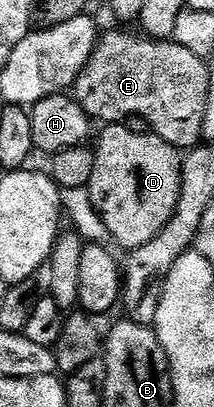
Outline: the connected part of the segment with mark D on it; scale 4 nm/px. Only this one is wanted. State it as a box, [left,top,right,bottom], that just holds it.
[88,123,183,245]

